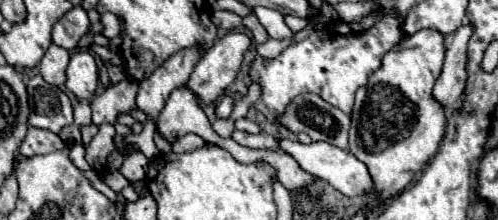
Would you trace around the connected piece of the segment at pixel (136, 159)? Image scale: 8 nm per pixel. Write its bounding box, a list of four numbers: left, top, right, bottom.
[119,152,149,182]

